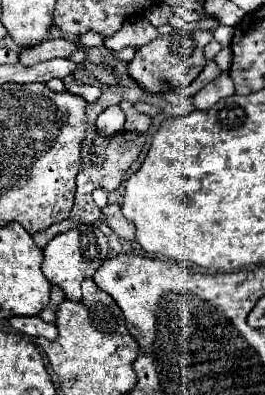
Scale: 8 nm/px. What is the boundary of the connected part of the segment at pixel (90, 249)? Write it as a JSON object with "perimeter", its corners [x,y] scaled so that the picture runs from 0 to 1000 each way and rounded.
{"perimeter":[[[343,575],[336,590],[306,590],[306,580],[275,580],[253,590],[215,595],[208,605],[192,605],[170,630],[170,661],[162,661],[162,696],[200,716],[223,722],[245,737],[245,752],[268,762],[298,762],[306,757],[306,716],[328,701],[351,701],[358,686],[381,676],[381,666],[404,656],[404,600],[389,595],[389,585],[374,575]]]}

